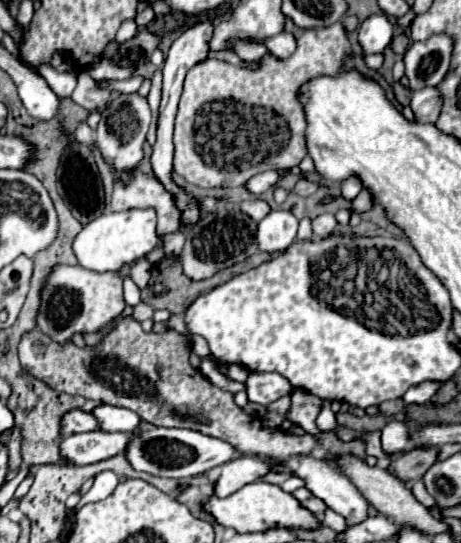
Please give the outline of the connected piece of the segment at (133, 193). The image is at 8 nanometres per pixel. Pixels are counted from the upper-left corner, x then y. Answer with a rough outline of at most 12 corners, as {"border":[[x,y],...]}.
{"border":[[112,167],[112,211],[154,207],[158,235],[180,231],[172,195],[138,169]]}

